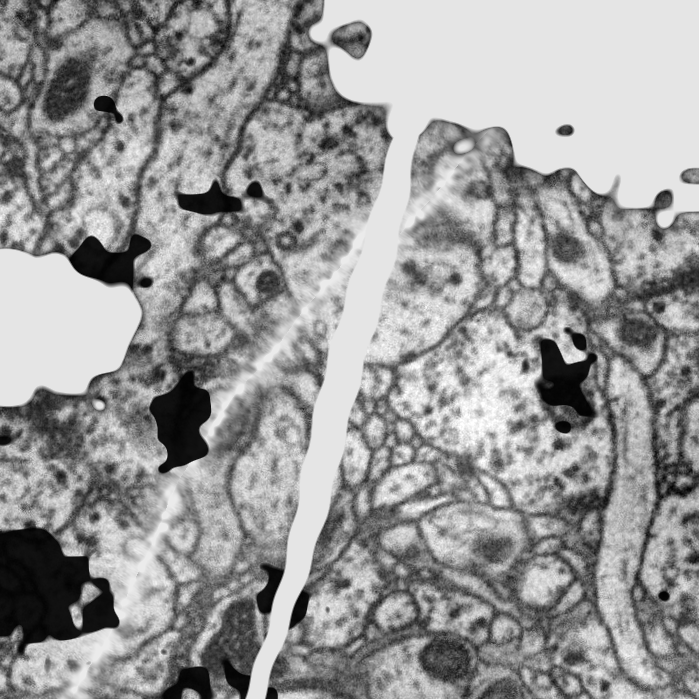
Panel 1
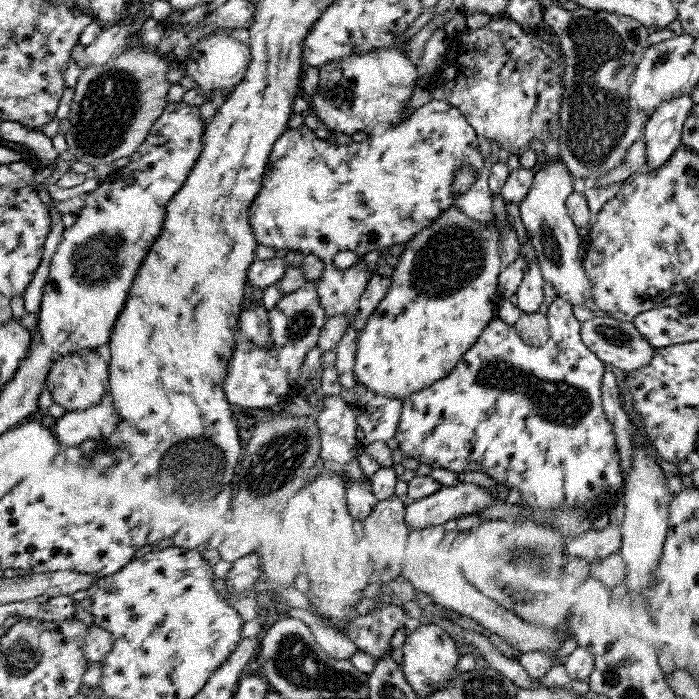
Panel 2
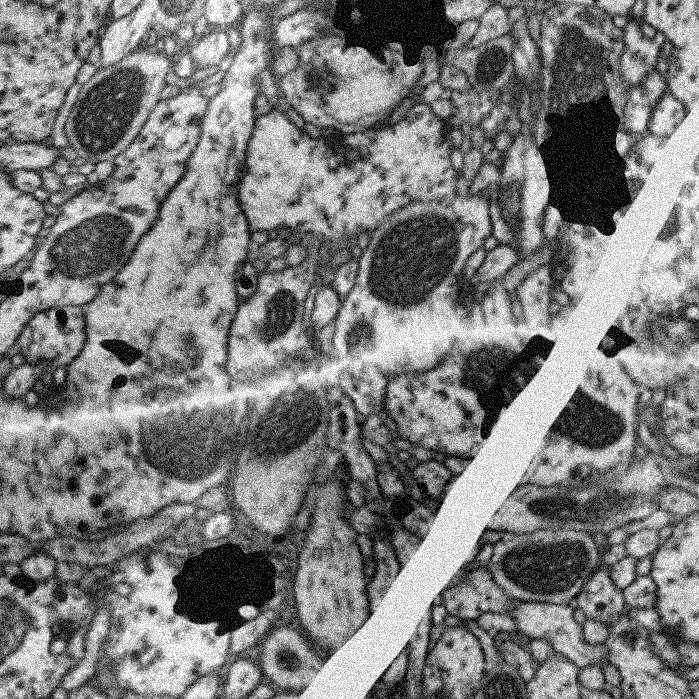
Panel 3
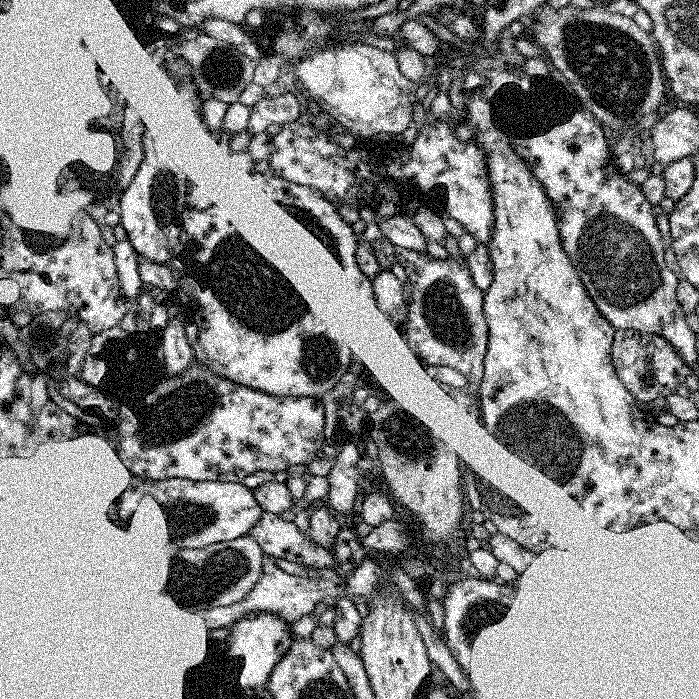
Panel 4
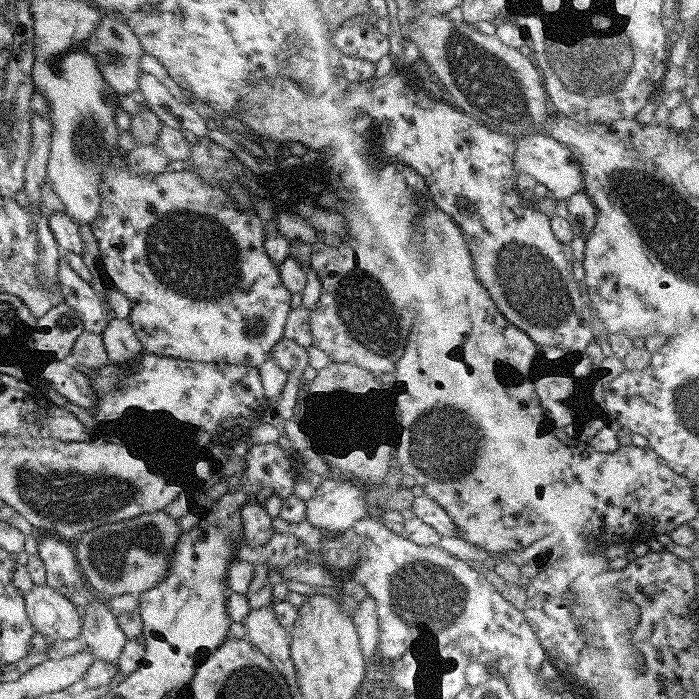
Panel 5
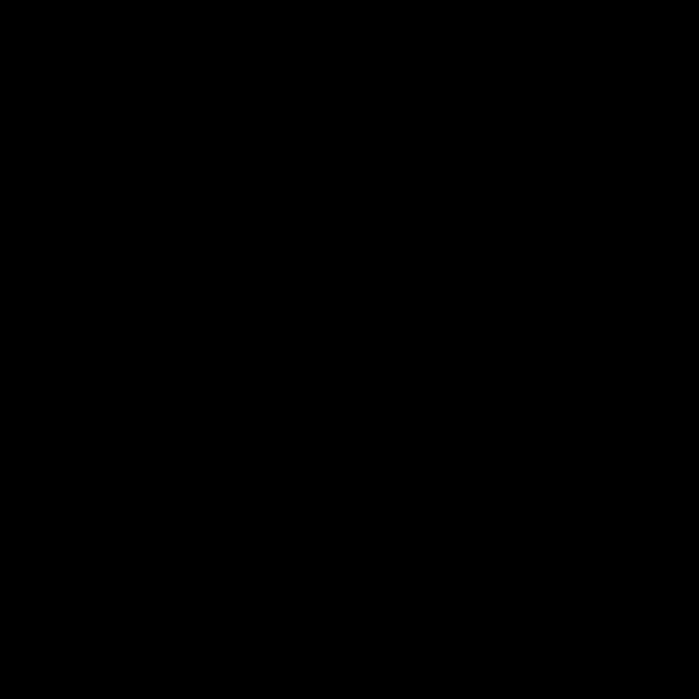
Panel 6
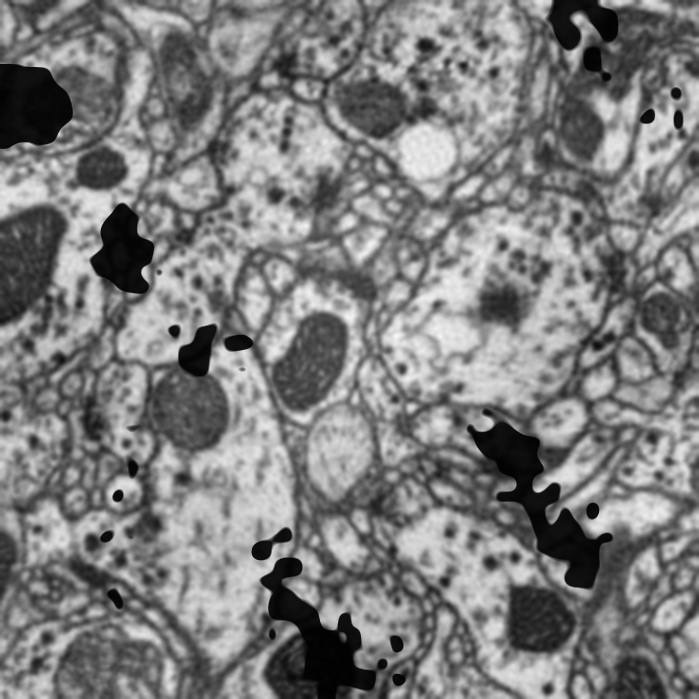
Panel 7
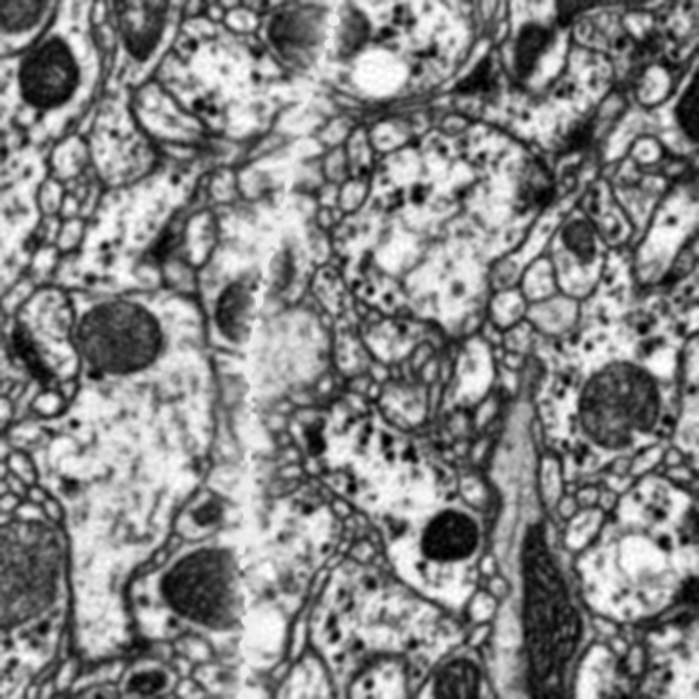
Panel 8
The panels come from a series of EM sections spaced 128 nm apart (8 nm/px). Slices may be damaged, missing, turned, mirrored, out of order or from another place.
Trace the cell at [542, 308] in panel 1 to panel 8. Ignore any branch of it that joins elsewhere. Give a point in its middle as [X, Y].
[556, 317]

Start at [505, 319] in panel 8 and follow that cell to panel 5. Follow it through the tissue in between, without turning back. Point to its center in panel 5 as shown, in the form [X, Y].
[77, 295]

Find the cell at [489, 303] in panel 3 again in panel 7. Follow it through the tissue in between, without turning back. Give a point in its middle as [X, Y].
[561, 423]

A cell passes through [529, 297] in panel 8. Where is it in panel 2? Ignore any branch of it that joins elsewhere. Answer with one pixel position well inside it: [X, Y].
[618, 342]

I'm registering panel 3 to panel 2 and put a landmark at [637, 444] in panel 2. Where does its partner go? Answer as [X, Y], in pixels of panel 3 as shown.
[670, 471]

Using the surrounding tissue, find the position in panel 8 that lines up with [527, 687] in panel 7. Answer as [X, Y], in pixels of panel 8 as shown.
[438, 597]

